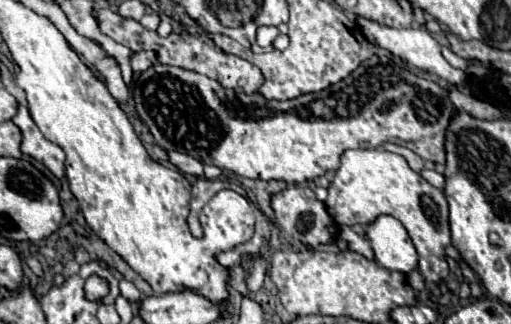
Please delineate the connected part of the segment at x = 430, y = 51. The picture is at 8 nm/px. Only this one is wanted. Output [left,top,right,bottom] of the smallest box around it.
[356,18,466,84]

